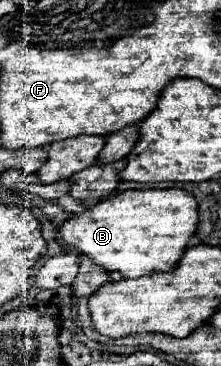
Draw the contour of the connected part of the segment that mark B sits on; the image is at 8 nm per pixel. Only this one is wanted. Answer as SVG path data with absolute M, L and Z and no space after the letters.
M140 189L116 193L110 199L104 199L98 205L90 207L86 213L72 217L58 231L58 241L64 249L80 249L86 257L90 257L106 271L118 271L124 277L142 277L158 271L172 271L188 249L196 227L198 203L192 193L184 189Z

